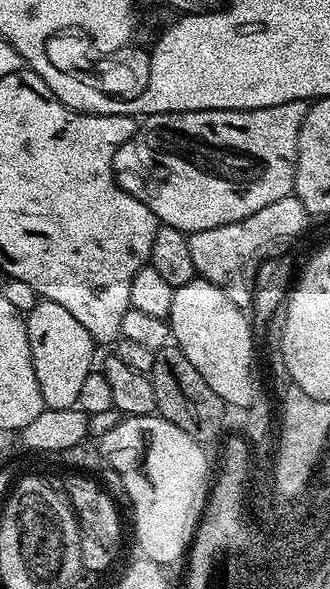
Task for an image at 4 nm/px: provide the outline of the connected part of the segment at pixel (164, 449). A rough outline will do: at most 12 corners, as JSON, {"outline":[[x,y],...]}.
{"outline":[[164,417],[101,439],[135,541],[182,562],[207,506],[207,452]]}

